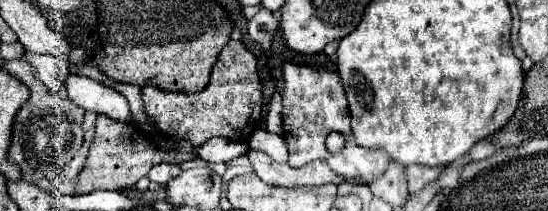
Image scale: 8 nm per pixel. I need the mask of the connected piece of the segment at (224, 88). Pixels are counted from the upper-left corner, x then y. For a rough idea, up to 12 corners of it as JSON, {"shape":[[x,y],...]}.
{"shape":[[239,41],[199,93],[143,87],[161,133],[195,149],[249,139],[261,117],[257,59]]}

